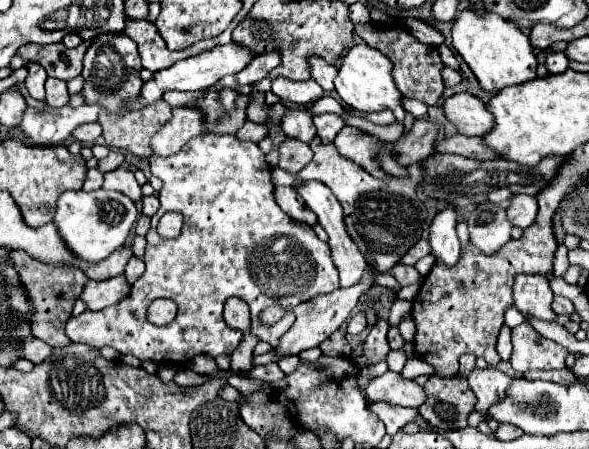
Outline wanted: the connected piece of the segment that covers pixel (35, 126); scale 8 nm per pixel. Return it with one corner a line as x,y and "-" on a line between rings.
44,104
44,110
28,106
18,128
34,146
56,146
64,144
80,124
98,122
98,114
102,110
106,112
106,108
98,104
82,104
80,108
74,108
70,104
62,108
50,108

